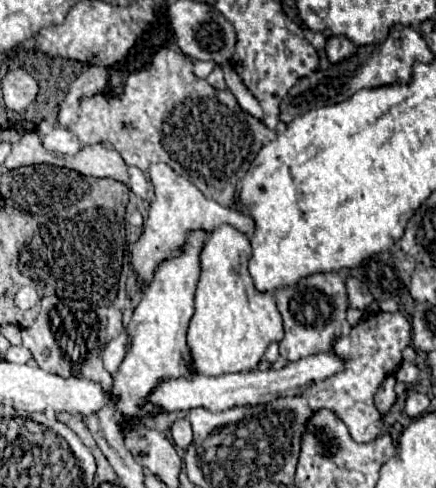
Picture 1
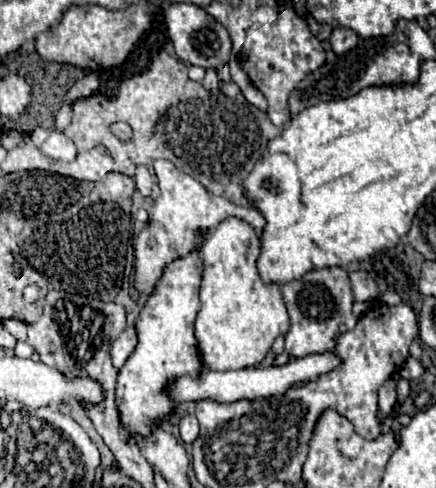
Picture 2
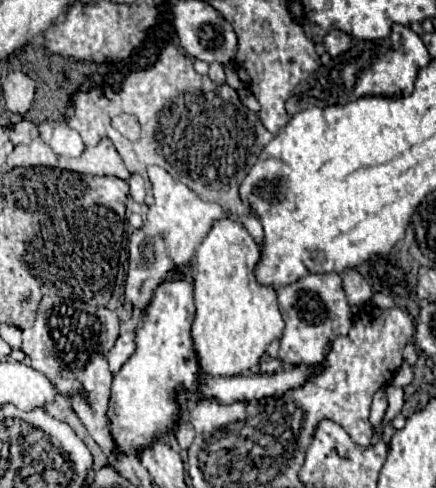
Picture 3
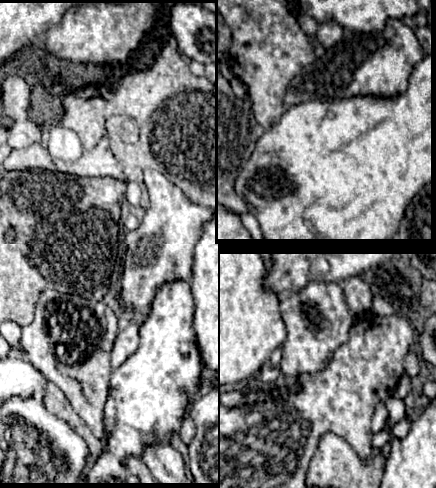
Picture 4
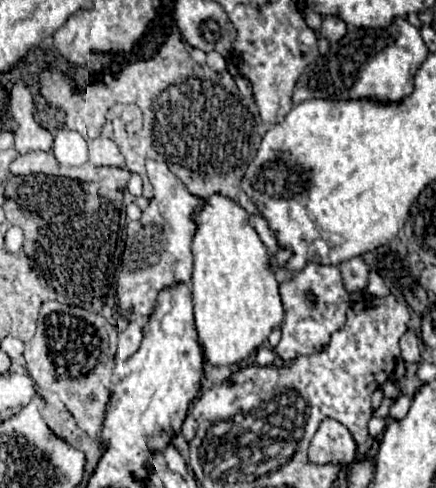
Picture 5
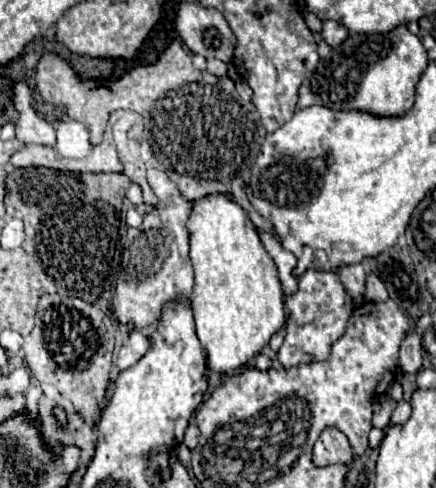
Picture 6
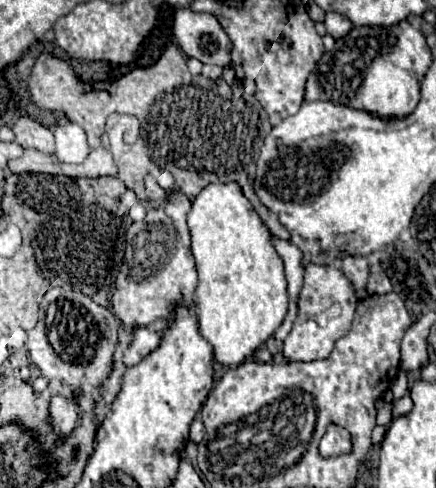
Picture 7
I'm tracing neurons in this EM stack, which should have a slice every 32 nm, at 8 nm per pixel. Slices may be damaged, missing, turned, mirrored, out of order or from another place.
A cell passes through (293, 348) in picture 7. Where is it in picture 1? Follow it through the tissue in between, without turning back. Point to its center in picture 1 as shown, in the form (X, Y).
(315, 310)

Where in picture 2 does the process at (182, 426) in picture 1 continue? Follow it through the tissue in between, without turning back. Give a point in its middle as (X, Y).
(190, 425)

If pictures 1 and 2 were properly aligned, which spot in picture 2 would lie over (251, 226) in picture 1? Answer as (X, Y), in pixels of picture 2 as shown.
(257, 221)

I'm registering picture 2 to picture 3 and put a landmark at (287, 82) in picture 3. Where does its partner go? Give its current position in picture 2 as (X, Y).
(293, 77)

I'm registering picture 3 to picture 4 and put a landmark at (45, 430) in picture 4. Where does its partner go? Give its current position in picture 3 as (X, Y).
(46, 435)

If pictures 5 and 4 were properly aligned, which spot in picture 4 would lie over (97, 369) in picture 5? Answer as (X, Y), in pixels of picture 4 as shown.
(95, 357)

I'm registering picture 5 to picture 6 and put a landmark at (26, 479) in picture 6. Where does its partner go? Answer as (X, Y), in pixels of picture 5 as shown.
(27, 486)

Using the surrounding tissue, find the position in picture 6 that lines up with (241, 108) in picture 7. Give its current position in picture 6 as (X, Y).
(237, 113)

